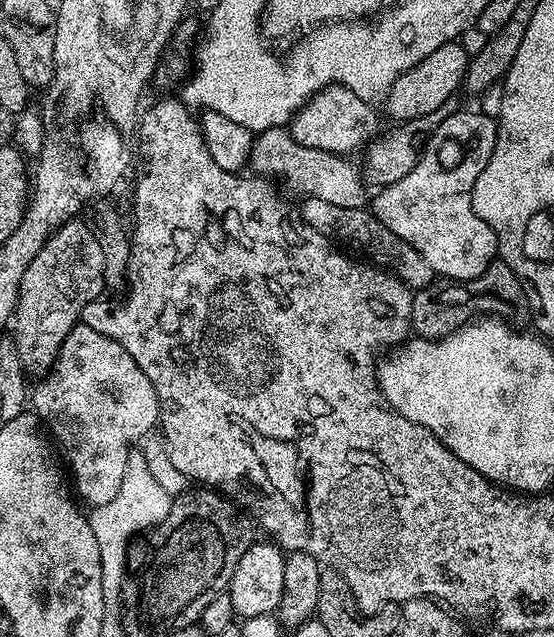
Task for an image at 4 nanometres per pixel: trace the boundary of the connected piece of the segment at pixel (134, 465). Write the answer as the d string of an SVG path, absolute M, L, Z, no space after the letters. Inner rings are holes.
M141 453L130 454L128 465L124 469L124 479L120 481L120 489L116 489L116 497L112 497L112 501L108 501L106 507L97 508L89 516L100 549L102 592L106 598L107 608L117 608L120 603L120 596L124 590L124 576L127 574L126 546L129 545L130 538L141 531L149 532L165 523L171 502L170 494L160 487L156 478L152 477L145 457Z

